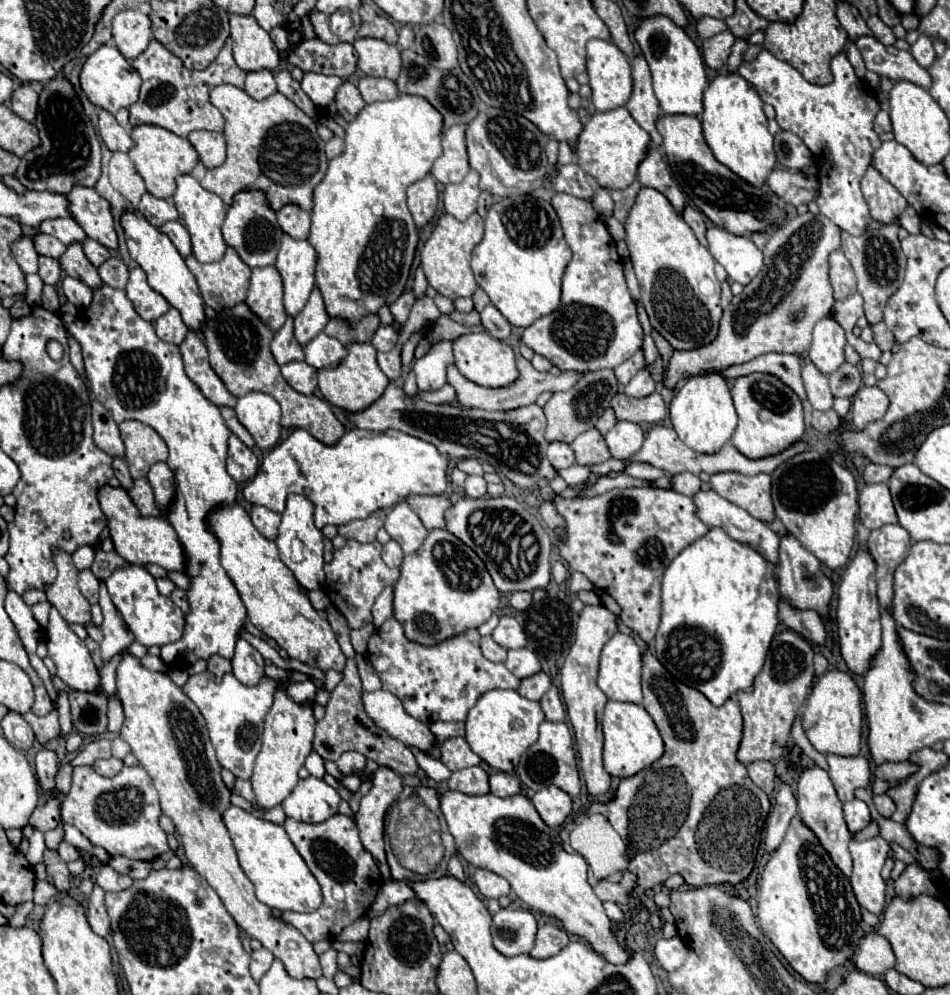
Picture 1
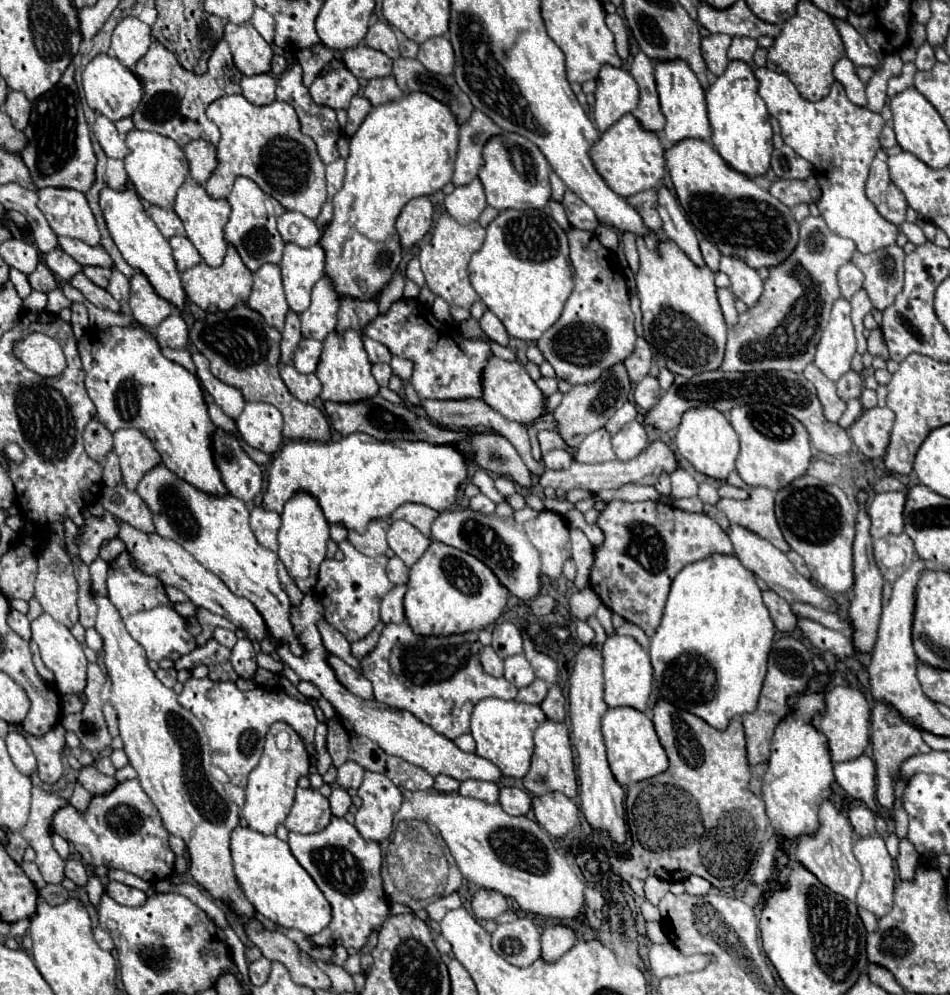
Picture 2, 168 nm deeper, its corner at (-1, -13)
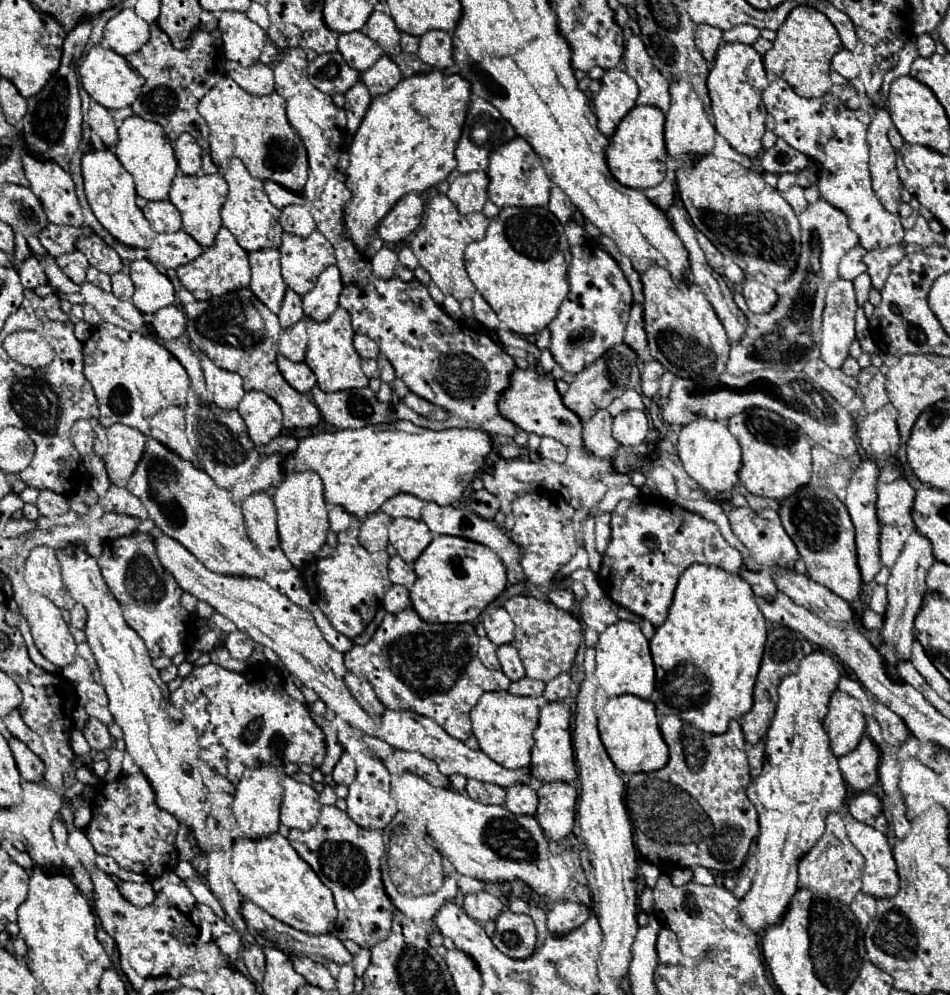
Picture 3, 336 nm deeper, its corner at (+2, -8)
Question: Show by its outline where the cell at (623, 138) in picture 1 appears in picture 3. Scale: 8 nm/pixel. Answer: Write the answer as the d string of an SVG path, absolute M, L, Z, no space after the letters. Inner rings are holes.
M633 106L623 120L617 124L615 132L609 138L609 146L605 150L609 172L617 182L629 188L645 190L651 186L657 186L667 170L667 150L663 140L663 126L665 126L665 114L657 110L655 106Z

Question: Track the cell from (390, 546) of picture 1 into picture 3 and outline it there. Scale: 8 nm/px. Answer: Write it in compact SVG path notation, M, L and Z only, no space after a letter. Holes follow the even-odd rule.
M391 556L389 560L389 580L393 584L399 584L399 586L405 586L409 588L413 582L415 582L415 574L411 570L411 566L407 562L401 560L401 556Z

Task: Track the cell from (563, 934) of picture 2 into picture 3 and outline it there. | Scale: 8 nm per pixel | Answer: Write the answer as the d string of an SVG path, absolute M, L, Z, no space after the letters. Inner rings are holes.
M561 900L561 902L555 902L553 908L547 912L547 928L551 934L563 936L567 932L573 932L587 918L589 918L587 906L571 900Z

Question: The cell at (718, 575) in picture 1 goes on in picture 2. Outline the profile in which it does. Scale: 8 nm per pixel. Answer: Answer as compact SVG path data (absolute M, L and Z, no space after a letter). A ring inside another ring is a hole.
M712 553L696 563L686 565L672 581L662 623L652 635L650 659L654 679L664 699L680 709L702 717L716 729L726 729L730 719L756 709L762 681L766 677L766 661L774 641L776 627L762 601L754 573L748 571L736 555Z

